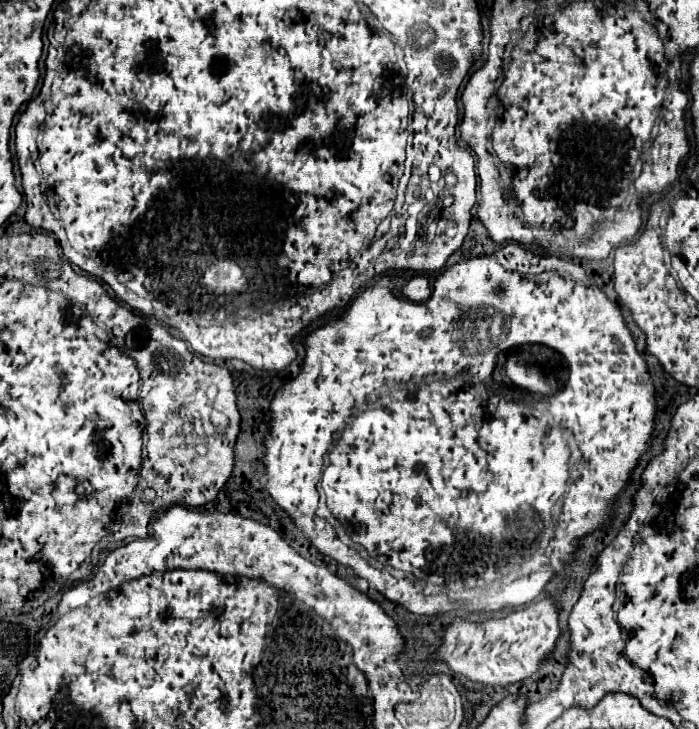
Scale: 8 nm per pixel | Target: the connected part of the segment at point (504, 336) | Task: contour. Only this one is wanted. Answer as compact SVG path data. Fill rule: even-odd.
M510 242L510 244L506 244L504 248L500 248L494 254L486 254L486 256L480 256L480 258L464 260L464 262L458 262L458 264L446 268L444 272L440 272L436 276L436 280L434 280L434 290L432 290L432 294L430 294L430 298L426 302L412 302L412 300L396 296L394 278L398 278L398 274L380 278L374 286L370 286L362 294L358 294L356 300L350 304L350 308L342 316L324 322L324 326L320 326L318 330L310 332L302 340L302 344L306 348L304 366L302 366L300 374L292 382L286 382L274 394L274 400L270 404L270 412L272 412L272 416L268 420L270 430L268 430L268 436L264 438L264 446L266 446L266 450L264 450L264 466L266 466L264 490L294 520L294 524L300 528L300 532L306 536L306 540L310 544L314 544L314 548L320 554L328 556L328 548L334 548L334 559L339 564L344 564L357 576L366 579L368 570L375 567L370 565L365 558L362 558L360 550L350 547L351 545L343 544L339 538L330 541L328 544L328 534L324 532L324 518L316 516L316 508L318 508L316 484L320 482L320 478L322 478L322 490L326 492L326 506L330 508L333 516L338 518L340 523L350 530L352 540L356 544L360 544L370 556L386 556L388 558L388 566L392 566L396 570L402 570L406 576L412 576L412 580L416 580L424 588L428 588L428 594L444 596L448 602L458 602L462 606L468 606L468 610L498 612L498 610L504 610L504 608L520 608L520 606L534 601L544 590L544 586L556 574L562 574L564 568L574 562L574 554L580 550L582 538L586 538L588 534L592 534L596 530L606 532L610 528L612 516L614 516L614 512L612 512L614 502L618 500L618 496L624 490L624 486L630 482L632 470L636 468L640 458L650 450L650 442L652 442L652 434L654 434L656 398L654 398L654 386L652 386L652 380L650 380L650 374L648 374L646 360L638 354L634 336L628 330L628 326L624 324L620 308L614 302L610 302L608 296L596 284L592 284L592 280L586 276L584 268L580 264L568 262L568 260L552 256L552 254L532 252L532 250L522 248L520 244ZM338 336L342 336L344 340L336 342ZM552 352L560 352L560 356L564 356L564 360L568 360L568 366L558 366L558 360L562 360L562 358L550 356ZM508 356L516 356L520 360L526 360L526 362L530 362L530 364L534 364L534 366L538 366L542 370L542 374L546 376L546 380L548 380L548 384L552 388L550 394L546 394L548 396L546 398L548 412L552 416L548 412L544 412L544 408L540 408L540 398L534 398L534 404L526 404L522 398L518 398L520 396L518 388L504 386L502 382L496 382L496 376L498 374L502 376L504 360ZM382 378L384 380L402 378L402 380L420 380L420 382L428 380L428 384L420 384L418 392L408 392L406 388L398 388L396 386L396 388L392 388L394 396L388 392L382 398L378 398L378 402L374 402L374 390L376 390L374 388L374 380L382 380ZM342 424L346 428L340 434L340 438L334 442L334 448L332 448L334 432L338 428L342 428ZM569 436L572 436L570 438L574 439L576 445L569 445ZM330 448L332 448L330 464L322 472L324 454ZM570 476L572 476L572 483L568 483ZM562 496L564 496L564 512L560 514L560 518L554 524L556 534L554 534L554 540L550 542L550 548L546 550L550 562L544 566L542 572L534 572L524 576L528 572L522 570L522 562L528 556L530 546L540 538L540 532L546 532L552 526L552 522L554 522L554 512L552 510L554 510L556 502Z

